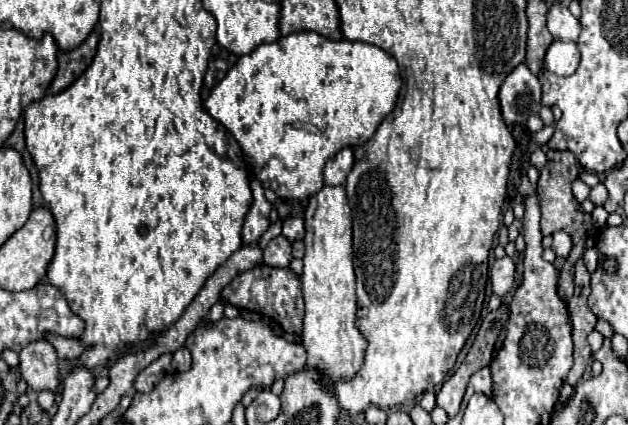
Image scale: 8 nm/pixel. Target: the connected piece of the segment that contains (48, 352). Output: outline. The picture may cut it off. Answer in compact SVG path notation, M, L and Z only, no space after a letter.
M37 341L29 343L19 351L21 357L21 375L29 383L33 391L57 391L61 393L61 377L59 377L59 357L51 343Z

